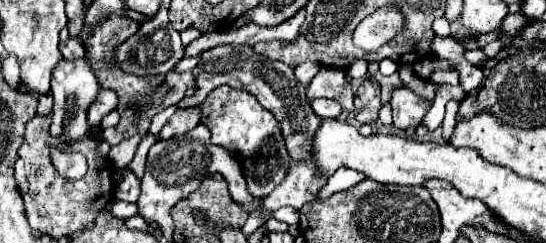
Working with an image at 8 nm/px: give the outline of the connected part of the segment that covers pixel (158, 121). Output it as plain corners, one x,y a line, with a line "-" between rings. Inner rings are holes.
168,106
168,108
164,108
160,114
156,114
154,118
152,118
152,126
150,126
150,134
154,134
154,136
158,136
158,132
160,132
160,128
168,122
168,118
172,116
176,112
176,106

